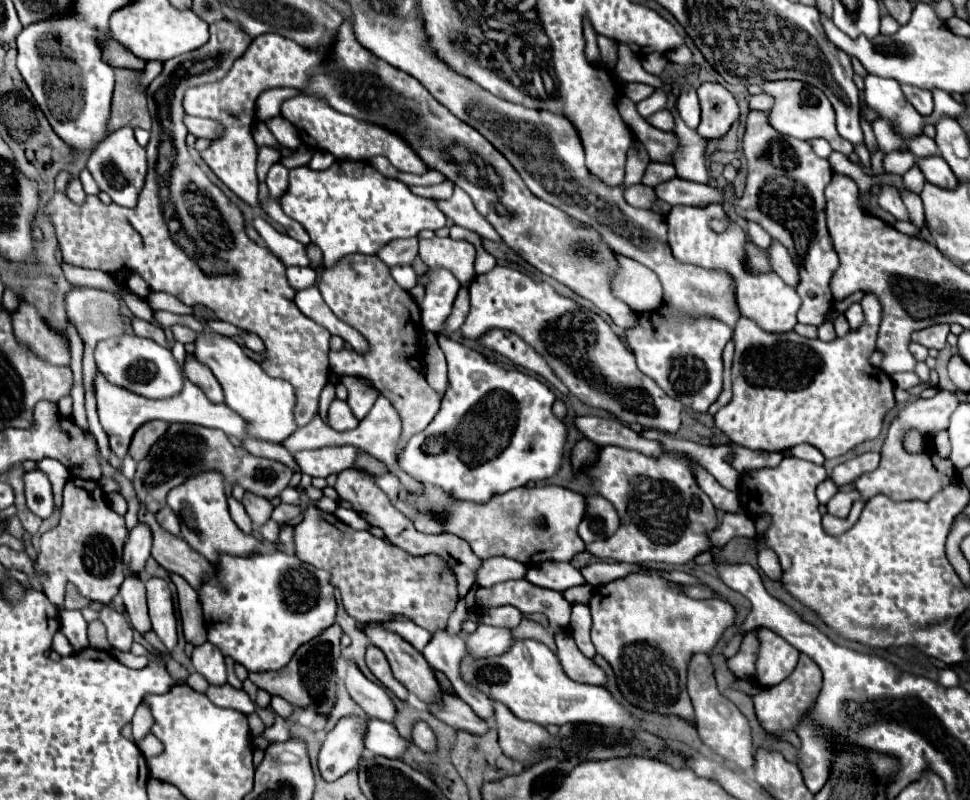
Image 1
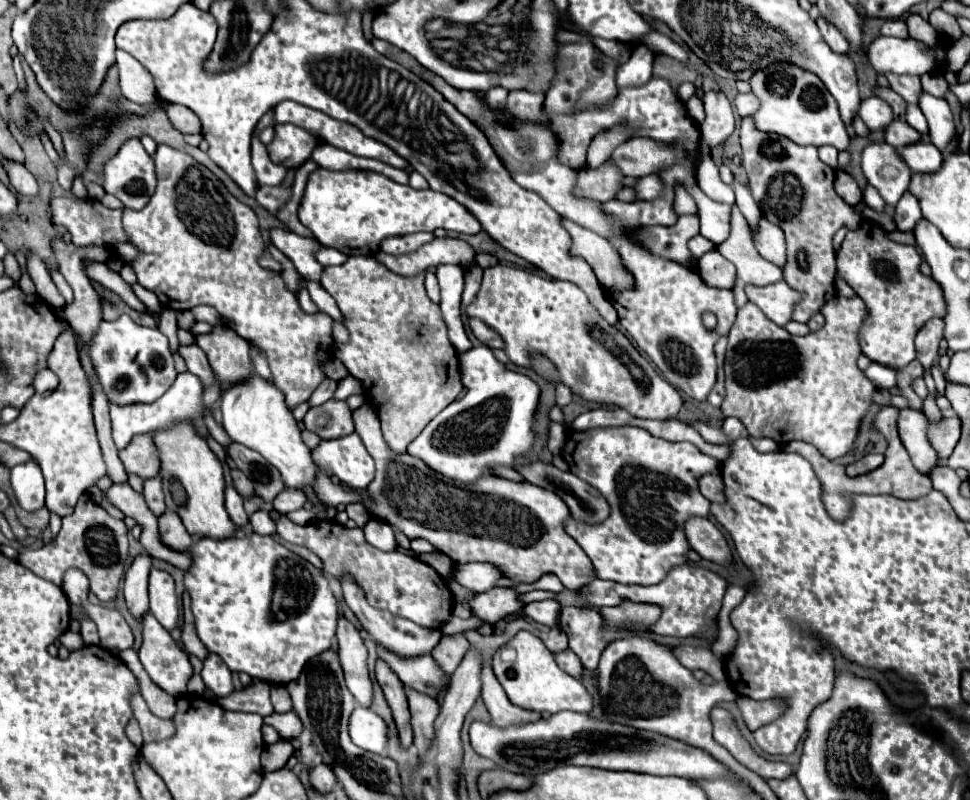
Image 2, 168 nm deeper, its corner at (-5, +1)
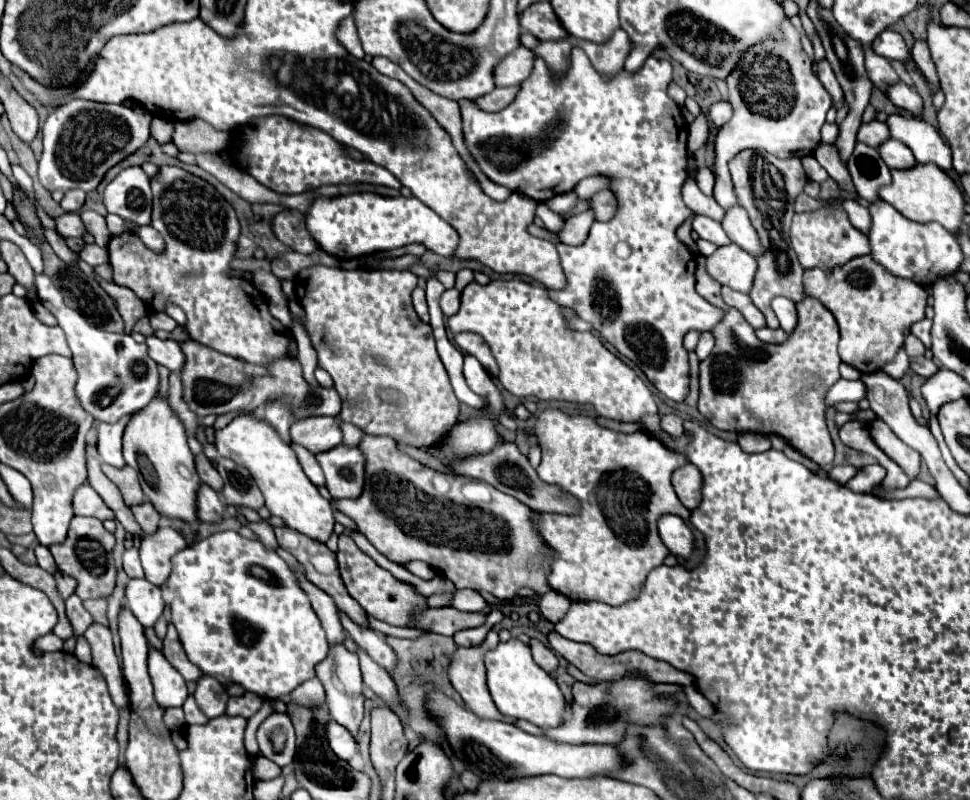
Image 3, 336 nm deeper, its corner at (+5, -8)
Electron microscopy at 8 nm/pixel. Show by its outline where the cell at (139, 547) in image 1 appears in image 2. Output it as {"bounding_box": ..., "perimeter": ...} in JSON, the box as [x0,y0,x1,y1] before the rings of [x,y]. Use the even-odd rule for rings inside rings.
{"bounding_box":[124,555,152,623],"perimeter":[[[138,555],[126,571],[124,579],[124,599],[132,617],[140,623],[148,613],[148,575],[152,569],[152,559],[148,555]]]}

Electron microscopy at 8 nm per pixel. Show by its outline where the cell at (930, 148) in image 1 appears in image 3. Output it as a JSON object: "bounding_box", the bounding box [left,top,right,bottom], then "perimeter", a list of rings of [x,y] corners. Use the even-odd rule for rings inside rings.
{"bounding_box":[858,122,890,148],"perimeter":[[[870,122],[870,124],[862,124],[858,130],[858,142],[864,142],[872,148],[878,148],[882,142],[886,142],[890,138],[890,130],[884,122]]]}

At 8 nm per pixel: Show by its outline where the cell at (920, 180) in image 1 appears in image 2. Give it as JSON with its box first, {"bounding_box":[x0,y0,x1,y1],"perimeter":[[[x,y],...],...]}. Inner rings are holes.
{"bounding_box":[894,193,922,233],"perimeter":[[[904,193],[896,205],[896,215],[894,215],[896,229],[902,233],[914,233],[914,227],[918,225],[920,219],[922,219],[922,211],[918,199],[910,193]]]}

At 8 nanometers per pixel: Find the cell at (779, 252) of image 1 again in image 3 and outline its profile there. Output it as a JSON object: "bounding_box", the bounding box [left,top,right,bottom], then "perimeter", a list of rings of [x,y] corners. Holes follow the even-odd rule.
{"bounding_box":[722,206,764,258],"perimeter":[[[734,206],[726,212],[724,220],[722,220],[722,228],[724,232],[728,234],[728,238],[738,244],[740,248],[744,248],[750,256],[754,258],[760,258],[764,254],[764,248],[760,244],[760,238],[756,236],[750,220],[748,220],[748,214],[744,212],[744,208],[740,206]]]}

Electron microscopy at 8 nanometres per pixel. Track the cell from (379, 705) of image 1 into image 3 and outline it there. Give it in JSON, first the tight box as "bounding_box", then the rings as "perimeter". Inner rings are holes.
{"bounding_box":[298,576,344,646],"perimeter":[[[298,576],[298,580],[300,580],[300,586],[306,590],[310,602],[312,602],[312,608],[322,622],[322,628],[328,636],[328,644],[330,646],[344,644],[344,628],[340,624],[340,614],[332,602],[332,598],[326,592],[322,592],[318,586],[308,582],[304,576]]]}

